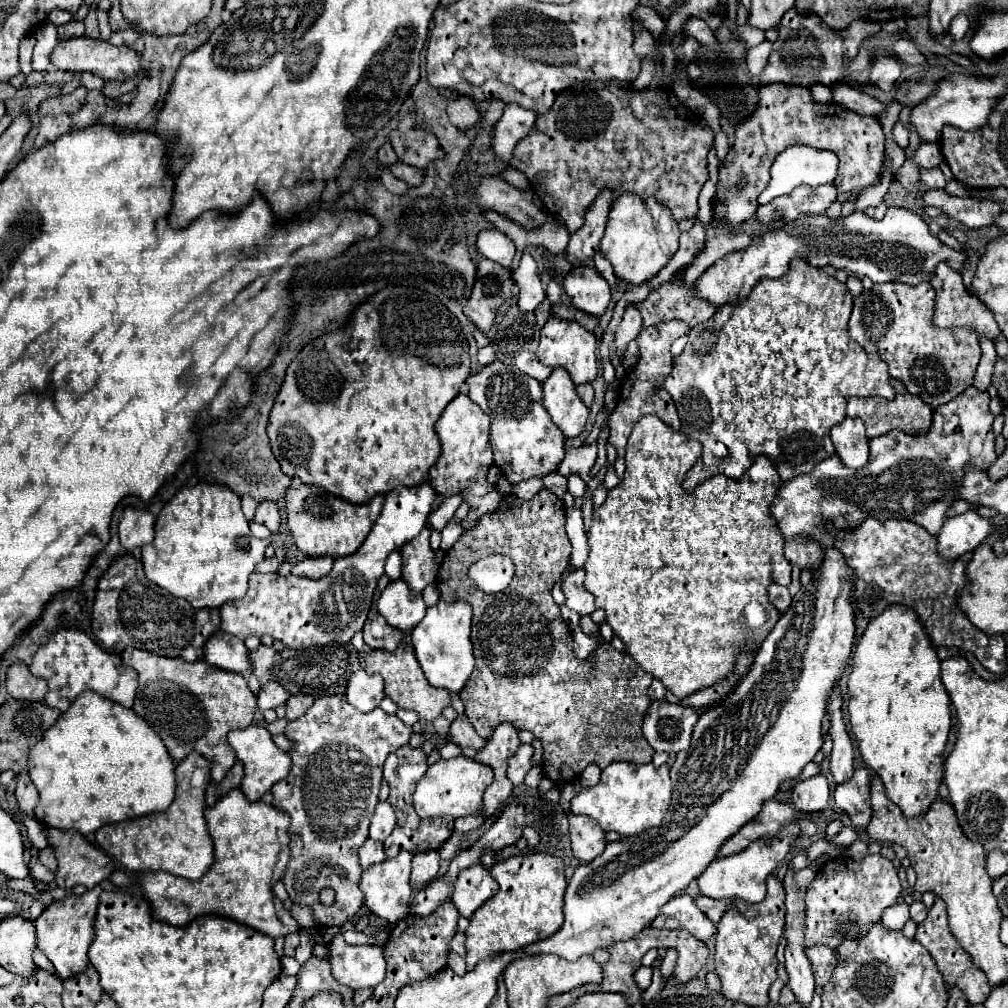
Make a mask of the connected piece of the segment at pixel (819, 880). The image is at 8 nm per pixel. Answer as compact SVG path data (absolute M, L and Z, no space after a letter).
M869 854L861 862L851 858L827 860L817 872L807 894L807 918L805 918L805 946L825 944L837 948L843 940L857 938L867 932L869 924L877 922L885 908L897 902L901 894L901 882L897 868L881 854Z

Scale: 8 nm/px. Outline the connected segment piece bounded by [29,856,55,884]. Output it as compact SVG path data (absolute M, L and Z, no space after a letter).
M36 856L31 857L29 870L31 876L33 876L37 880L42 880L47 884L50 884L55 881L55 873L50 872L41 863L38 863Z

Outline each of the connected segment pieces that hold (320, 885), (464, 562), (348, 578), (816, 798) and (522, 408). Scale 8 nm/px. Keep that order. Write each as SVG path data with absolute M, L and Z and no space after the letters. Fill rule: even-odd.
M325 696L305 712L305 716L293 720L285 728L285 736L295 742L289 752L293 766L287 778L273 786L273 806L289 812L291 816L291 862L289 872L283 878L285 890L293 904L309 906L317 930L341 926L351 920L363 904L363 892L359 888L361 866L357 862L357 850L365 844L369 834L369 820L379 802L379 784L383 780L383 764L389 752L409 744L411 726L403 724L395 714L387 714L381 708L371 712L359 712L345 696ZM325 888L335 890L335 902L331 906L321 904L319 894Z
M541 488L531 500L521 500L513 494L505 496L499 504L499 508L495 512L491 512L489 516L481 516L477 520L477 524L473 528L469 528L467 532L463 532L459 536L459 540L453 544L451 550L445 552L445 558L441 562L441 570L437 574L437 590L441 594L441 600L449 602L449 600L467 600L473 608L473 628L471 628L471 642L473 642L473 654L475 654L475 670L473 670L473 676L469 678L469 684L465 684L465 688L459 692L463 704L465 704L465 714L467 718L471 720L473 728L477 730L477 734L481 738L487 738L493 728L499 724L499 722L513 722L515 728L519 730L529 730L535 734L535 738L539 738L543 742L543 772L545 776L555 782L555 784L565 784L565 782L573 782L575 778L579 778L579 774L585 770L587 764L597 764L601 768L609 766L611 762L617 762L617 760L625 760L625 762L633 762L633 764L645 764L645 762L651 762L653 758L653 748L649 746L649 742L643 738L643 732L641 732L641 722L643 722L643 716L651 704L649 700L649 686L651 686L651 672L645 672L635 660L633 656L627 652L627 650L617 650L613 646L609 646L607 642L603 642L595 652L593 652L593 662L585 660L581 662L575 654L573 654L573 634L569 632L569 626L565 624L565 620L561 618L561 612L559 612L559 606L555 604L553 596L551 596L551 588L553 584L559 580L561 572L567 568L569 564L569 554L571 554L571 544L569 544L569 538L567 538L567 532L565 532L565 504L563 500L559 500L553 492L549 492L547 488ZM489 554L505 554L505 556L511 556L513 558L513 564L515 564L515 576L513 576L513 582L509 584L509 588L505 588L503 592L499 594L485 594L481 592L479 588L475 588L475 584L469 580L467 576L467 568L471 562L475 562L477 558L483 558L483 556L489 556Z
M429 482L415 486L397 486L385 494L385 506L373 532L369 532L365 544L353 554L335 560L333 570L321 580L309 580L299 576L281 576L277 572L259 574L249 578L249 590L243 598L221 606L221 628L225 632L245 640L249 636L273 636L287 648L325 646L331 642L349 642L357 630L363 628L371 606L377 580L385 574L383 564L389 552L401 548L415 538L425 526L433 510L437 492Z
M823 774L801 780L793 786L793 804L801 812L825 810L829 802L829 786Z
M495 360L481 372L471 374L467 378L467 386L469 398L479 404L491 418L489 438L493 448L493 462L509 482L517 484L531 476L545 476L549 472L555 472L557 464L565 456L565 436L553 424L549 412L543 406L543 390L537 380L523 374L515 366ZM497 398L511 398L511 404L497 404Z

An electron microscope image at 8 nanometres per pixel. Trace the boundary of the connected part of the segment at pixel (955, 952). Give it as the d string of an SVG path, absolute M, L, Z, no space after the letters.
M935 898L935 904L933 904L933 908L929 910L927 918L917 926L915 938L929 950L929 954L933 956L937 968L941 970L941 974L943 974L947 986L957 984L957 986L963 990L963 994L967 996L969 1004L979 1004L979 1002L985 1002L985 1000L987 1000L987 996L989 996L989 992L991 992L991 984L989 984L985 972L979 970L979 968L973 964L971 956L961 948L961 944L959 944L959 942L955 940L955 936L951 934L949 922L947 922L947 908L945 908L945 902L943 902L941 898Z

